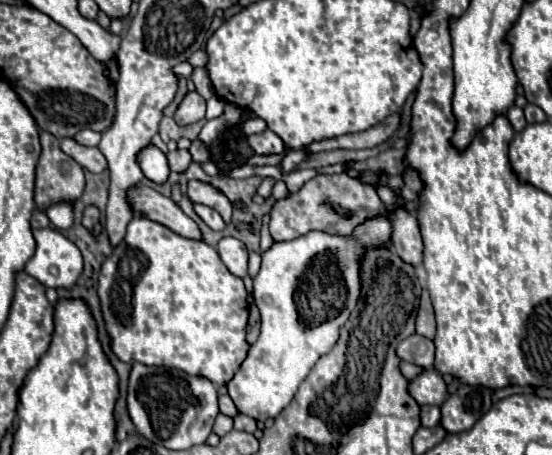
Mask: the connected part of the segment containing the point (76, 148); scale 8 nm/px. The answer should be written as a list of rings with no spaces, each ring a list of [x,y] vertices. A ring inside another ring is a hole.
[[[66,137],[60,141],[60,147],[66,155],[70,155],[78,165],[82,165],[84,169],[92,171],[92,173],[102,173],[106,169],[106,159],[100,153],[100,149],[92,149],[92,147],[82,147],[78,141],[74,141],[72,137]]]

